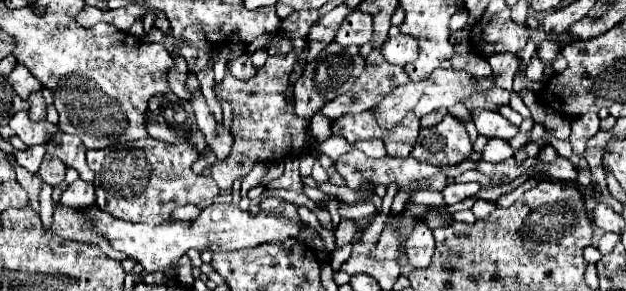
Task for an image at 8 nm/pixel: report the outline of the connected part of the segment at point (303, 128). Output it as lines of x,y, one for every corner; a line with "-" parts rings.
303,49
301,55
295,55
291,51
285,57
269,57
267,63
257,69
257,73
249,81
239,81
233,75
225,75
225,79
215,85
217,97
227,99
233,105
233,151
225,161
217,161
211,167
211,175
219,189
229,189
233,187
233,181
247,175
257,159
265,161
285,161
285,159
295,159
307,153
313,153
313,135
309,121
299,119
293,113
293,105
287,103
285,99
285,89
289,87
289,75
293,71
293,65
307,62
307,49

